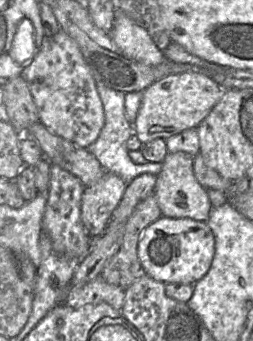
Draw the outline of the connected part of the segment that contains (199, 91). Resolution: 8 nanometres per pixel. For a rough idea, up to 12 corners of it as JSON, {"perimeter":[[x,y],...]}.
{"perimeter":[[207,74],[168,75],[141,93],[142,144],[197,128],[223,89]]}

